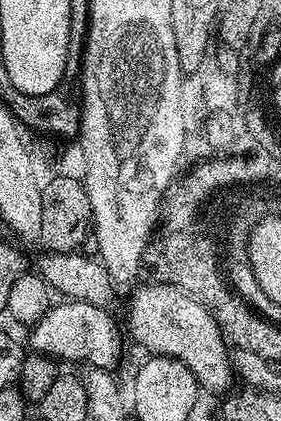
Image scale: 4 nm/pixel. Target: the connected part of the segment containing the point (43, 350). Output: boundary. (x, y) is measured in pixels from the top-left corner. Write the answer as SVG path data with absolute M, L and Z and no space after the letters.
M70 300L60 303L60 306L52 305L38 323L30 327L30 349L56 360L64 358L67 362L88 362L86 365L96 370L114 371L119 362L119 334L115 331L115 318L110 309Z

